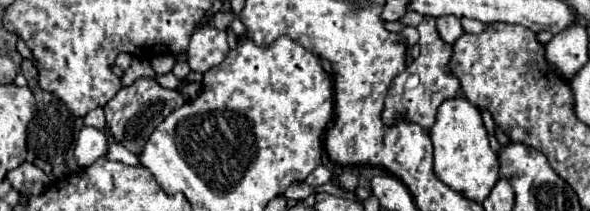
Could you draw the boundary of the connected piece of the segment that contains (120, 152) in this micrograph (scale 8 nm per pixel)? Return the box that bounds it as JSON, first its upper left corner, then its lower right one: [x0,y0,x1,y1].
[107,139,141,167]

